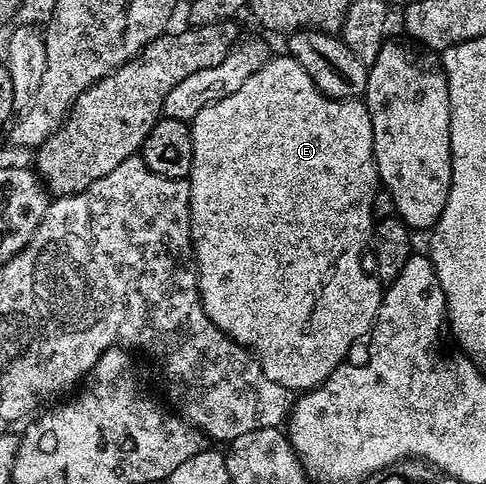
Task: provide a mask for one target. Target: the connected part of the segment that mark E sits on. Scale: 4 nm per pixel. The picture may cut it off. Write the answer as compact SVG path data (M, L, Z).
M282 56L283 58L268 57L267 62L257 72L253 72L253 76L249 76L249 80L245 80L245 84L241 84L241 88L237 88L237 92L233 92L233 96L225 96L225 100L217 100L213 104L209 104L205 108L201 108L201 112L197 112L197 116L190 119L189 125L191 135L193 136L193 168L189 175L191 183L191 243L193 244L195 268L199 271L199 295L203 301L205 312L209 316L209 320L213 320L213 324L217 324L217 328L221 328L221 332L225 332L227 337L238 346L244 346L246 350L251 351L256 358L259 359L261 368L265 372L265 376L269 376L269 380L273 380L277 384L281 384L288 392L306 392L314 390L315 387L323 383L341 365L348 357L347 354L351 350L351 345L358 338L366 339L371 333L371 327L375 324L375 318L379 314L379 308L383 305L384 287L378 278L367 274L363 271L363 253L368 253L369 243L373 238L373 196L381 189L379 180L379 169L375 163L375 145L373 144L373 124L371 123L371 114L367 111L366 105L359 100L344 100L341 98L328 98L317 88L317 84L313 84L313 80L309 76L309 72L305 72L305 68L301 68L301 64L297 64L297 60L290 56Z

